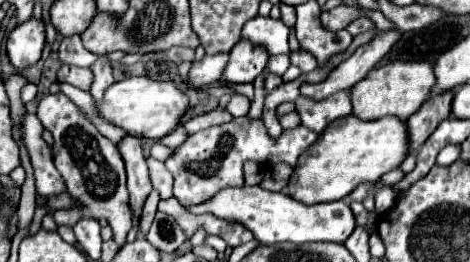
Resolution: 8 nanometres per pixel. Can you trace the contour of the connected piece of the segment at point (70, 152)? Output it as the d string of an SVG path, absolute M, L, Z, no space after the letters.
M62 92L44 96L38 102L36 116L40 118L42 126L54 136L54 164L66 182L66 192L76 200L74 208L52 212L56 224L74 226L85 217L96 220L106 218L114 230L114 240L118 244L126 244L126 234L132 228L132 214L128 206L124 160L118 146L104 138L96 130L96 126L82 114L82 110L72 104Z

